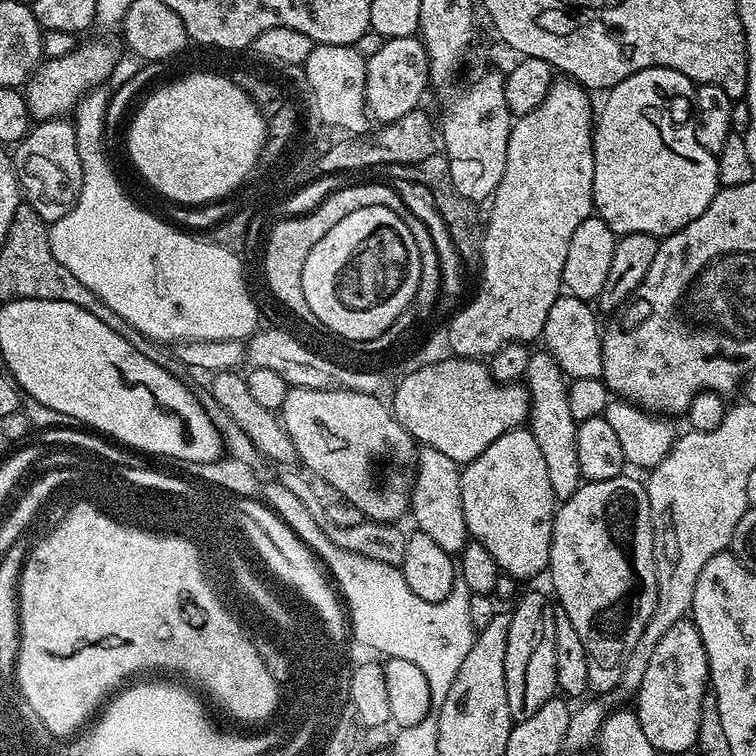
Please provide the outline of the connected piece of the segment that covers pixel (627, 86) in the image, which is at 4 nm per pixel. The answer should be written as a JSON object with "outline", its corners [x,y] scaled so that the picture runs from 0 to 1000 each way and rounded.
{"outline":[[[856,90],[833,98],[803,118],[799,139],[792,139],[783,176],[786,241],[783,274],[816,313],[860,310],[877,315],[902,304],[946,262],[952,249],[947,208],[923,193],[918,139],[922,112],[907,98],[885,90]]]}

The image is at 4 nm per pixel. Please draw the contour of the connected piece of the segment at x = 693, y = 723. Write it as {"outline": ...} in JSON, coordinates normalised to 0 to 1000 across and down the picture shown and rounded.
{"outline":[[[914,819],[899,820],[865,854],[865,865],[860,865],[860,877],[854,881],[854,892],[849,896],[848,910],[839,919],[839,940],[844,955],[849,960],[849,971],[860,980],[860,987],[868,989],[869,996],[905,995],[909,989],[919,991],[925,976],[925,952],[929,950],[929,926],[934,917],[937,897],[937,866],[931,858],[929,844],[923,839]]]}

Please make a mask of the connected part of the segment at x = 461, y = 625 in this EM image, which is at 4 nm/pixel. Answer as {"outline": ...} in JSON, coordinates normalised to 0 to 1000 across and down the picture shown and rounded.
{"outline":[[[368,632],[358,638],[354,663],[362,668],[360,676],[376,689],[376,694],[409,725],[413,734],[426,742],[427,750],[437,758],[463,820],[466,815],[463,836],[470,851],[483,852],[509,869],[550,878],[565,890],[573,927],[583,930],[593,918],[608,880],[615,874],[627,843],[622,823],[622,791],[627,784],[619,779],[616,770],[604,766],[595,786],[590,786],[585,796],[563,796],[563,791],[553,791],[553,786],[537,775],[537,765],[525,747],[507,746],[442,722],[433,702],[423,698],[421,690],[415,690],[410,675],[405,675],[399,661],[385,648],[378,648]]]}

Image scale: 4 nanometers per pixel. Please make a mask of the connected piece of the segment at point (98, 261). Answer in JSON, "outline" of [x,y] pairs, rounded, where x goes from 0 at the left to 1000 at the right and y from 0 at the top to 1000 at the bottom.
{"outline":[[[134,114],[120,116],[116,123],[106,131],[98,144],[98,163],[101,165],[101,187],[103,188],[103,209],[108,209],[108,251],[101,258],[98,272],[82,288],[67,292],[63,303],[66,331],[71,340],[82,351],[87,352],[93,361],[98,362],[108,373],[108,378],[122,384],[130,394],[146,405],[151,414],[160,417],[176,434],[180,434],[187,446],[196,446],[200,451],[218,452],[247,452],[250,450],[323,450],[340,438],[333,430],[335,411],[333,402],[329,402],[328,392],[323,390],[323,382],[329,380],[329,372],[323,368],[323,354],[317,351],[319,340],[313,335],[299,331],[291,323],[279,316],[263,317],[263,311],[249,304],[239,304],[229,299],[221,290],[210,288],[201,280],[194,280],[190,275],[184,275],[172,261],[164,255],[164,249],[159,245],[159,238],[153,234],[153,228],[148,224],[148,217],[143,213],[143,201],[138,197],[138,175],[140,176],[140,146],[143,144],[144,118]]]}

